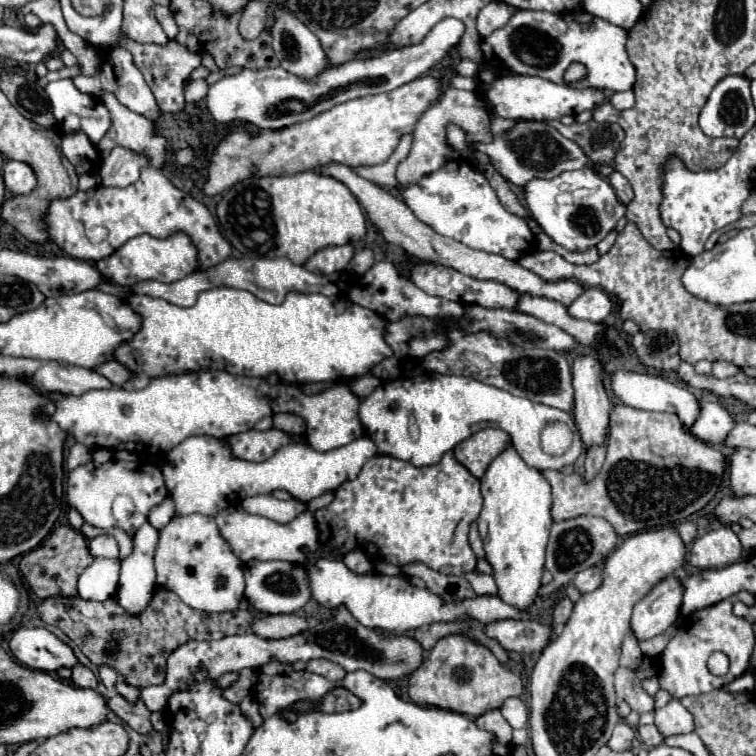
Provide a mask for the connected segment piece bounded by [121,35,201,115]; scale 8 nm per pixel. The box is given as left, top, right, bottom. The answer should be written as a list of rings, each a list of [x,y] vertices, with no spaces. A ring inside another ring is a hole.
[[[121,35],[121,47],[131,51],[133,63],[143,73],[161,111],[171,113],[171,115],[177,115],[179,111],[183,111],[185,109],[185,87],[191,81],[193,69],[197,69],[201,65],[201,55],[193,53],[191,49],[185,49],[185,45],[177,43],[175,39],[169,39],[165,45],[157,45],[157,43],[137,43],[137,41]]]

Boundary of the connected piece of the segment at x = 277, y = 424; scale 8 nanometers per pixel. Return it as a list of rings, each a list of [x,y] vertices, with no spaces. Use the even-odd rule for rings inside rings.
[[[277,413],[273,415],[273,427],[281,429],[289,435],[303,435],[305,433],[305,423],[301,417],[291,415],[291,413]]]

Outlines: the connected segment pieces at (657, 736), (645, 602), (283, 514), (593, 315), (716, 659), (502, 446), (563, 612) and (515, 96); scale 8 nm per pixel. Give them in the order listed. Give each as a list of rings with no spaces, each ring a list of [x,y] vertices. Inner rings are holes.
[[[639,725],[639,737],[647,747],[657,747],[665,739],[655,725]]]
[[[677,577],[659,581],[633,609],[631,631],[639,641],[651,639],[671,627],[681,609],[683,585]]]
[[[253,495],[253,497],[245,497],[245,499],[241,501],[241,507],[243,507],[247,513],[261,515],[261,517],[267,517],[267,519],[277,521],[277,523],[289,523],[289,521],[293,521],[301,511],[307,509],[307,505],[305,505],[303,501],[297,501],[297,499],[281,501],[281,499],[275,499],[273,495]]]
[[[587,287],[585,293],[569,305],[569,315],[575,319],[603,321],[613,309],[611,297],[599,287]]]
[[[717,651],[709,657],[707,666],[713,675],[725,675],[727,669],[729,669],[729,659],[727,659],[723,653]]]
[[[483,429],[469,439],[461,441],[453,453],[461,465],[469,469],[471,475],[481,479],[493,457],[501,455],[511,445],[511,437],[501,429]]]
[[[563,597],[553,609],[553,625],[565,625],[571,615],[571,609],[573,609],[573,601]]]
[[[499,75],[493,87],[485,95],[489,107],[495,115],[505,119],[561,119],[565,115],[579,115],[583,111],[593,111],[605,101],[605,95],[597,87],[575,89],[571,85],[557,85],[543,77],[533,75]]]

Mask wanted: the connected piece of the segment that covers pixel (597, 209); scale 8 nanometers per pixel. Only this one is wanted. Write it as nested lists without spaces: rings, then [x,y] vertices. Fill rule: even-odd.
[[[579,169],[579,171],[567,171],[561,173],[555,179],[533,179],[525,187],[525,203],[531,211],[533,219],[539,223],[539,227],[561,247],[567,251],[583,253],[589,247],[595,247],[599,241],[603,241],[617,225],[621,217],[625,217],[625,205],[617,199],[613,187],[607,179],[599,177],[593,169]]]

